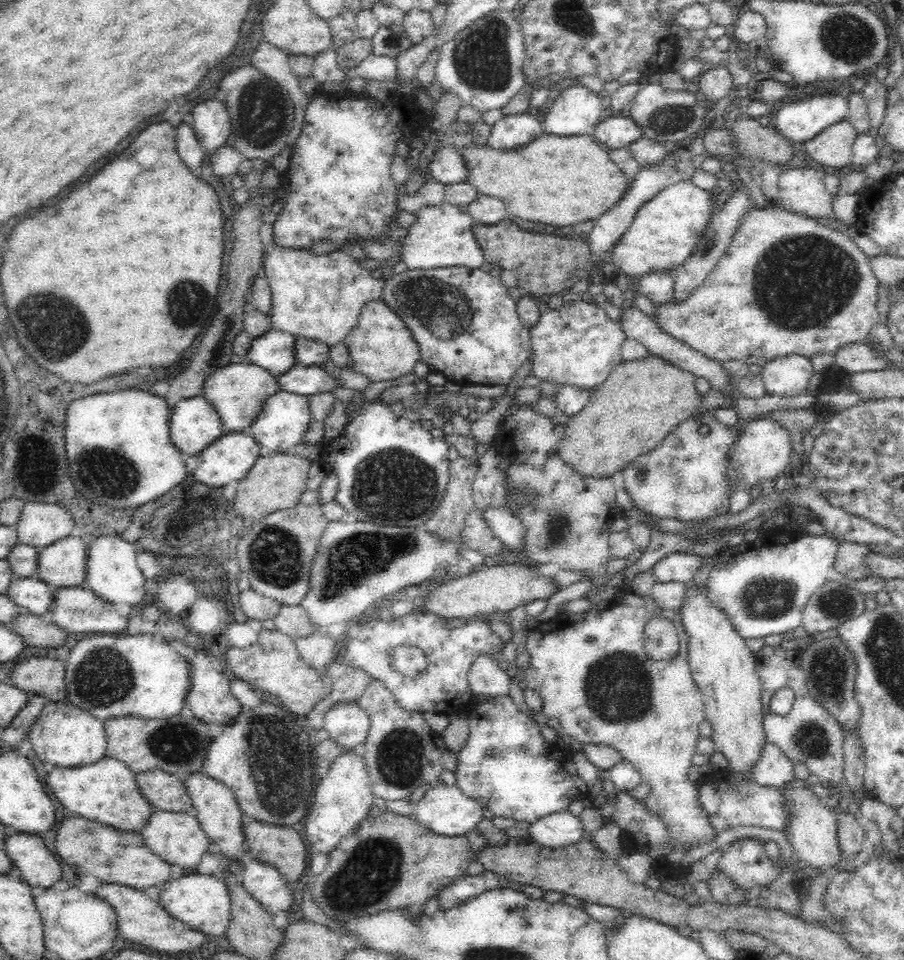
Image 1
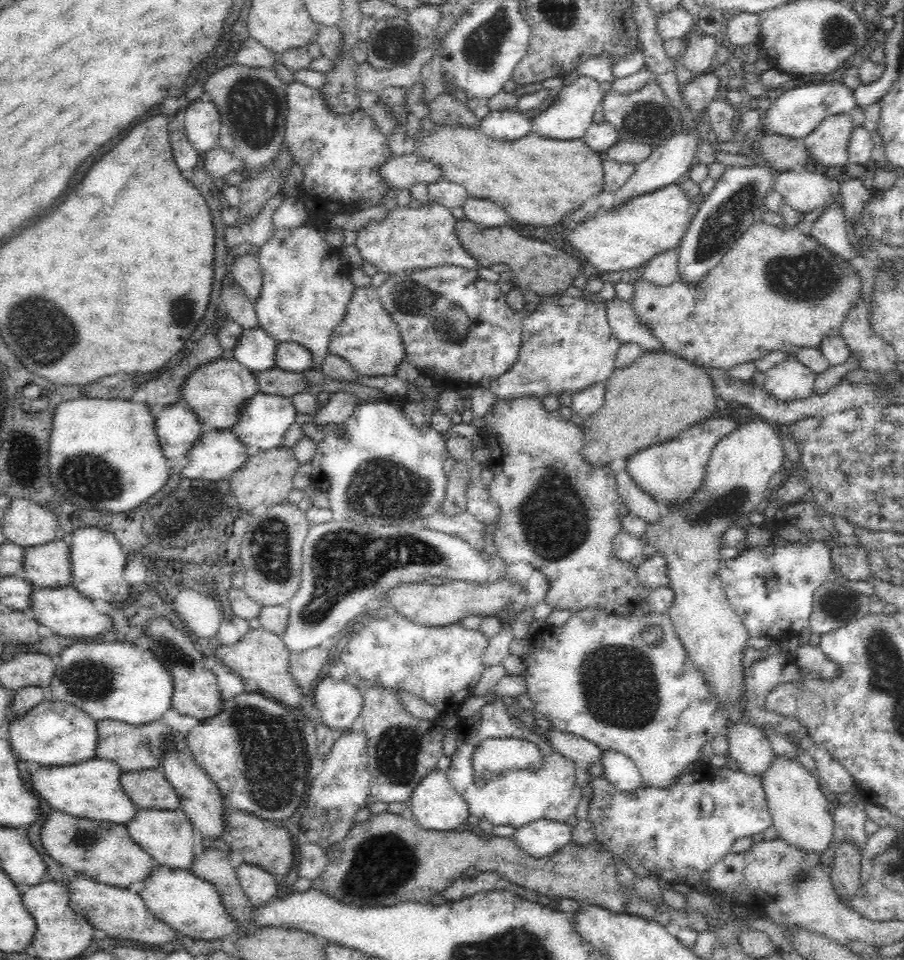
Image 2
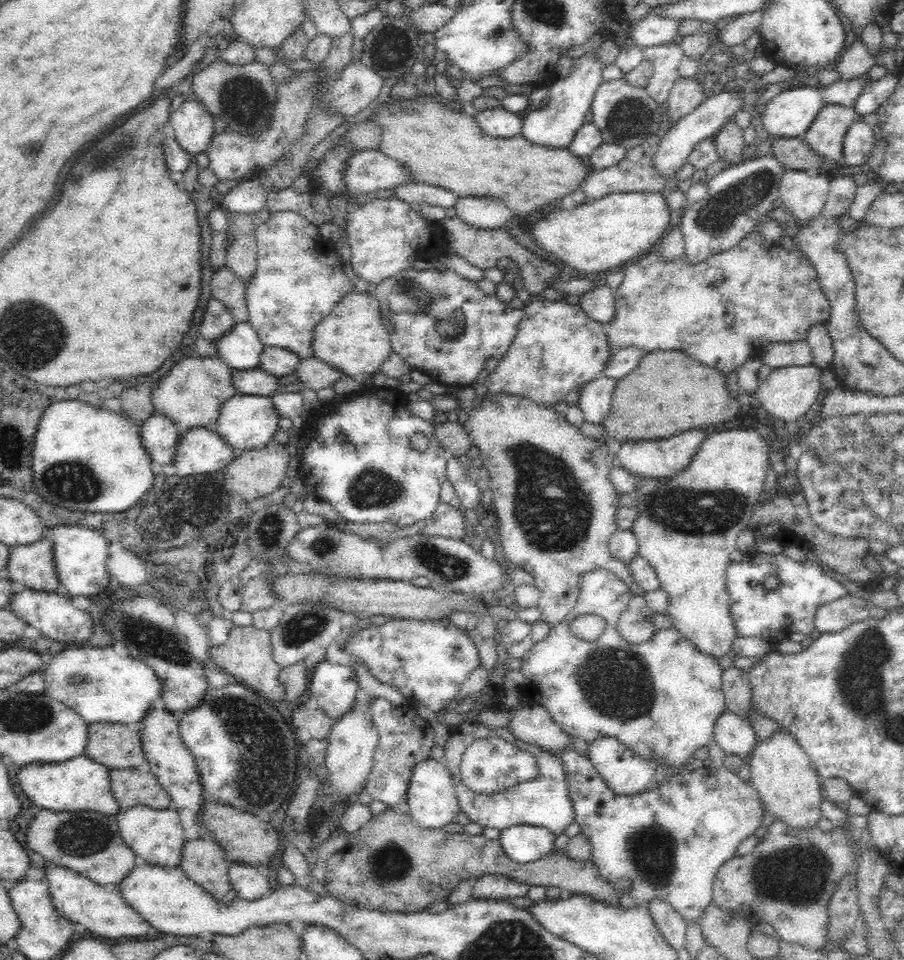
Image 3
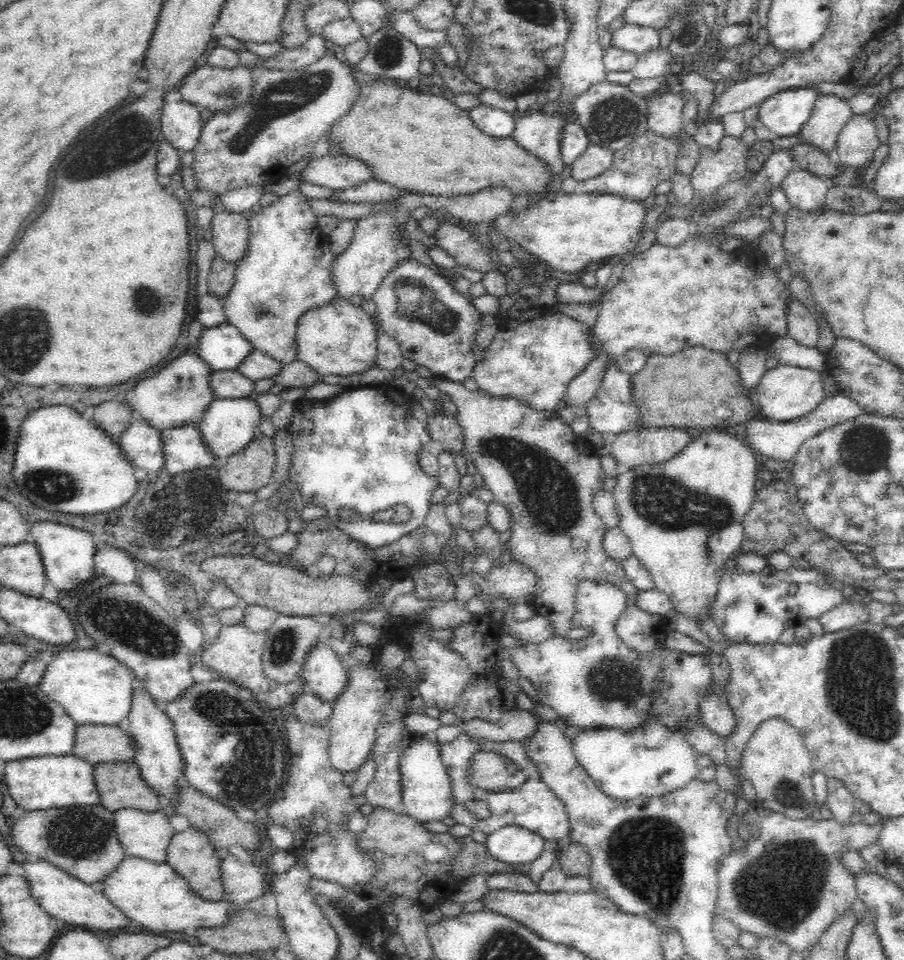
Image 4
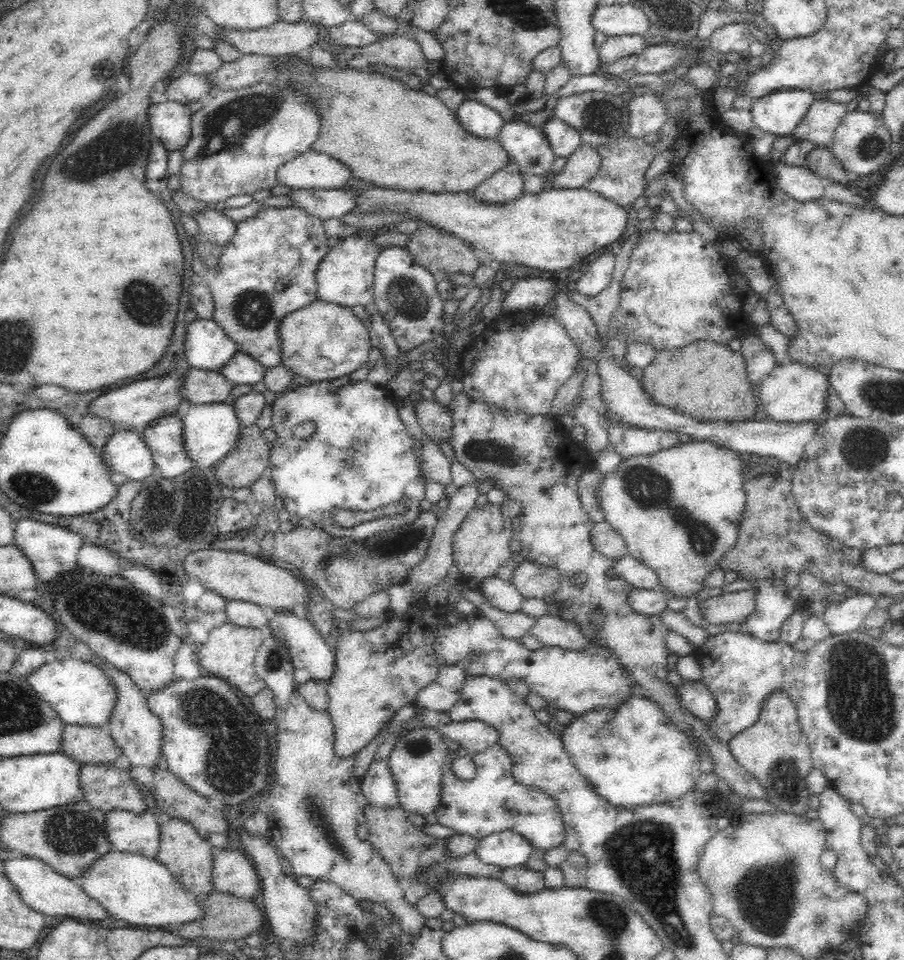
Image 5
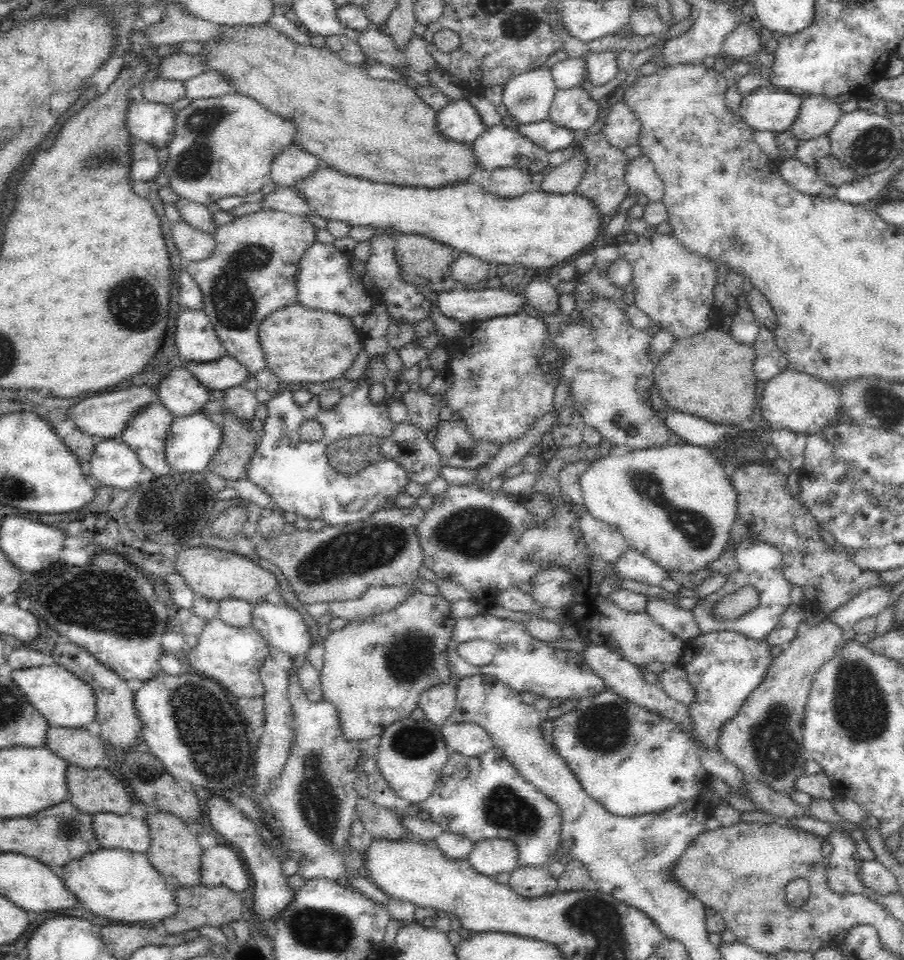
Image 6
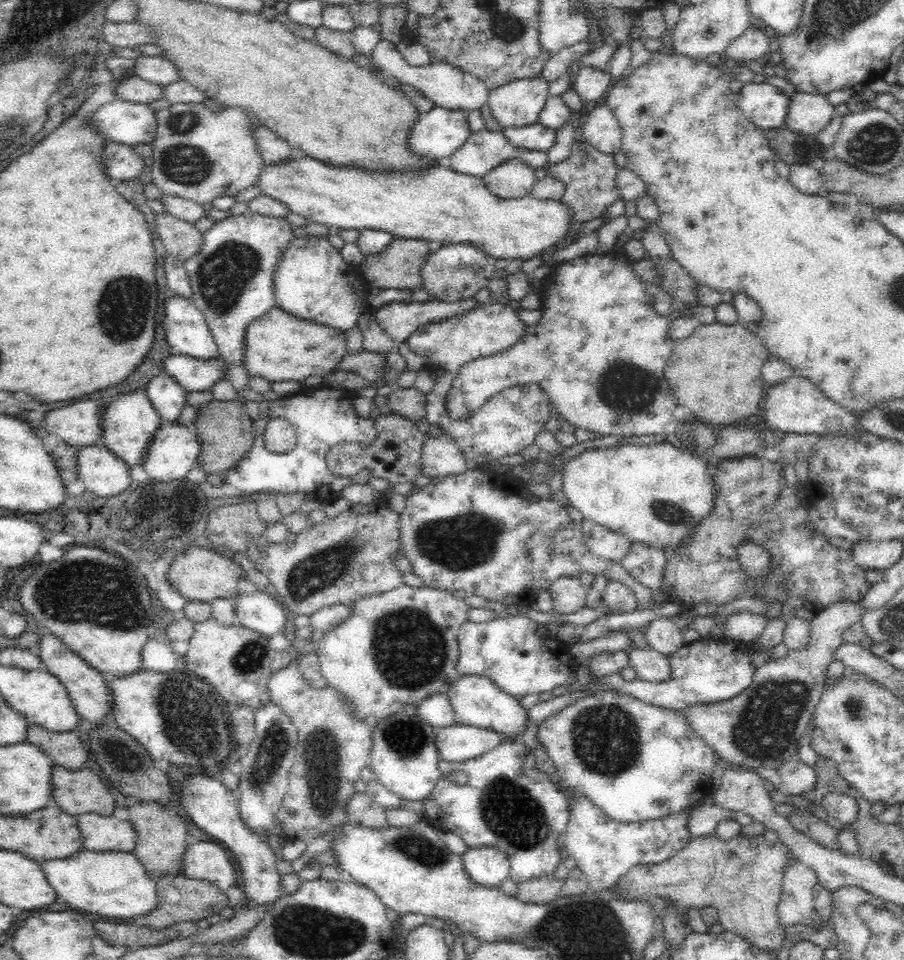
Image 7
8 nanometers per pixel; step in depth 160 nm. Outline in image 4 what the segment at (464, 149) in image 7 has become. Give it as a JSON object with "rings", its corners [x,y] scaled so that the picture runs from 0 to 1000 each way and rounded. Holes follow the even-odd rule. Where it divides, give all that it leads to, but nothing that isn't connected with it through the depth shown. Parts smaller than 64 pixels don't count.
{"rings":[[[586,119],[572,121],[564,142],[586,160],[594,161],[607,173],[607,180],[617,182],[626,174],[619,165],[622,131],[626,125],[619,120]]]}

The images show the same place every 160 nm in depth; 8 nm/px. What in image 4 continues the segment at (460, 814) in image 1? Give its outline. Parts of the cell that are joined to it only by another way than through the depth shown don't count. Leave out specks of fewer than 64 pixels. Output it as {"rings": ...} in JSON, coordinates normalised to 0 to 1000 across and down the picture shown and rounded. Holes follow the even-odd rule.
{"rings":[[[460,767],[441,790],[440,801],[444,804],[444,829],[449,848],[467,857],[488,855],[497,850],[502,839],[501,825],[481,767]]]}

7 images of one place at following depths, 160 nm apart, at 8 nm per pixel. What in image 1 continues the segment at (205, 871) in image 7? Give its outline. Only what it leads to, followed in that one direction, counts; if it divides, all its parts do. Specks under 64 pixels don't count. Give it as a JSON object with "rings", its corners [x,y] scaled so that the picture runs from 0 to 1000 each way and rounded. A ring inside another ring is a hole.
{"rings":[[[280,896],[267,910],[269,925],[301,954],[323,946],[325,933],[322,921],[305,903]]]}

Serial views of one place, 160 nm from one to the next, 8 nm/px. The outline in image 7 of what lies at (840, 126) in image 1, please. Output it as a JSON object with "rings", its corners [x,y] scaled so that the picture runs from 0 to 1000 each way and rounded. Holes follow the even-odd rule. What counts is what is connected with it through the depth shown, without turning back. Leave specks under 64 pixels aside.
{"rings":[[[871,89],[872,115],[866,132],[887,140],[904,140],[923,122],[924,110],[914,99],[885,96]]]}

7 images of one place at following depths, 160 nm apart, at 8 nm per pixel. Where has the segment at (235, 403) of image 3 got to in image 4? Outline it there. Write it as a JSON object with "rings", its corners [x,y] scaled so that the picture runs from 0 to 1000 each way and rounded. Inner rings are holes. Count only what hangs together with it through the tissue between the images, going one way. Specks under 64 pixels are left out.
{"rings":[[[238,415],[228,425],[227,433],[217,446],[222,450],[222,455],[237,477],[246,477],[272,467],[280,456],[288,452],[285,446],[289,438],[291,438],[289,427],[279,415]]]}

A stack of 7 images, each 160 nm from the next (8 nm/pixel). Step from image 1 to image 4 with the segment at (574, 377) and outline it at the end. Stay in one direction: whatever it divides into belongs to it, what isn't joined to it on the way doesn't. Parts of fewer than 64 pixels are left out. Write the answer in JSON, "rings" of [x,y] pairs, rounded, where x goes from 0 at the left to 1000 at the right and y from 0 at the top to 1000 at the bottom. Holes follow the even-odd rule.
{"rings":[[[600,323],[595,331],[577,331],[577,335],[560,335],[549,347],[542,360],[520,393],[531,407],[544,414],[564,414],[582,420],[591,427],[614,428],[625,418],[629,398],[658,374],[656,350],[644,344],[637,333],[621,325]]]}

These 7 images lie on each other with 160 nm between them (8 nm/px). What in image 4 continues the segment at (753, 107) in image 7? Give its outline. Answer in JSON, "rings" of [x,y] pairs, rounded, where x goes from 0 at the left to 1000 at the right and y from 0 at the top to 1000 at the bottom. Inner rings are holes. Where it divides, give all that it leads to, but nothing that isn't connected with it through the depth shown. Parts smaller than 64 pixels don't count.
{"rings":[[[878,92],[855,98],[837,110],[841,128],[853,138],[853,143],[878,142],[887,135],[893,123],[898,119],[906,96],[899,92]]]}

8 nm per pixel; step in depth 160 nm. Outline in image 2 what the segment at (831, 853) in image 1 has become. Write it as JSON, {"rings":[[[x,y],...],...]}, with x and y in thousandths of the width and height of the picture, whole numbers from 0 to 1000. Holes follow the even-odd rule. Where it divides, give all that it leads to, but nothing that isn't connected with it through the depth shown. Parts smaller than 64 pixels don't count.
{"rings":[[[863,789],[844,815],[852,848],[855,851],[854,868],[876,883],[908,892],[920,881],[925,863],[920,848],[915,843],[915,832],[907,823],[902,804],[894,803],[883,792]]]}

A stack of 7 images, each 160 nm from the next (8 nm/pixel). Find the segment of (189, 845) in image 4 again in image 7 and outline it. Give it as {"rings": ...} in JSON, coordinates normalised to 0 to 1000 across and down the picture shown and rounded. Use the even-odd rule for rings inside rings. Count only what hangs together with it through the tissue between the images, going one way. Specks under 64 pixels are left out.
{"rings":[[[159,834],[140,840],[139,843],[144,850],[143,856],[152,870],[146,889],[153,893],[160,907],[170,914],[175,914],[176,910],[200,910],[201,890],[210,875],[206,858],[199,852],[189,850],[187,842],[179,841],[175,835]]]}

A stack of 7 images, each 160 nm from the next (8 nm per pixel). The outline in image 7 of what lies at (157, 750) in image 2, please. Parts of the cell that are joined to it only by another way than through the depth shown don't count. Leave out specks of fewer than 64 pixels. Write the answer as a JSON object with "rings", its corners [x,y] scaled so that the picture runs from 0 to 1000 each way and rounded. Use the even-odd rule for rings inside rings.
{"rings":[[[32,755],[29,773],[41,777],[61,797],[74,802],[90,801],[101,795],[102,786],[93,780],[83,760],[58,763],[42,755]]]}

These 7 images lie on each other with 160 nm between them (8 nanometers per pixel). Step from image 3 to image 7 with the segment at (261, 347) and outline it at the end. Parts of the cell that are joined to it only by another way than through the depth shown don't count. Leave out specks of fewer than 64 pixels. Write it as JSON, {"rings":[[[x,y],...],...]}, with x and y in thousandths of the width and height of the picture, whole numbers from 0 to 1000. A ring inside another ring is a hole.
{"rings":[[[192,306],[181,315],[179,342],[192,370],[223,375],[242,372],[227,330],[210,311]]]}

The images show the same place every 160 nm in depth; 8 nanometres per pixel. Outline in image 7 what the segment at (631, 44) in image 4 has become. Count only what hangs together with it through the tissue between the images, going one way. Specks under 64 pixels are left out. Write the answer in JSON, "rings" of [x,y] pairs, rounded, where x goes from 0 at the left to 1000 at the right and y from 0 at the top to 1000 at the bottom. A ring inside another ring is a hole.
{"rings":[[[636,69],[632,94],[639,98],[644,106],[653,106],[654,104],[665,105],[668,96],[679,84],[680,81],[674,74]]]}

